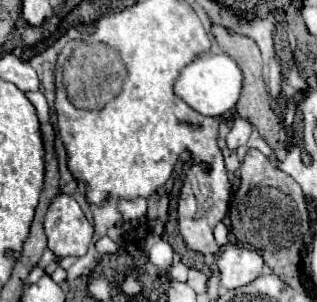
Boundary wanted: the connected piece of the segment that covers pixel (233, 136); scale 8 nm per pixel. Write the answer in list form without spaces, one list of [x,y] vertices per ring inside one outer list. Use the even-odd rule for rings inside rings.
[[[236,117],[230,133],[226,135],[226,147],[228,149],[238,149],[240,145],[244,145],[248,141],[250,133],[252,133],[252,125],[246,119]]]

